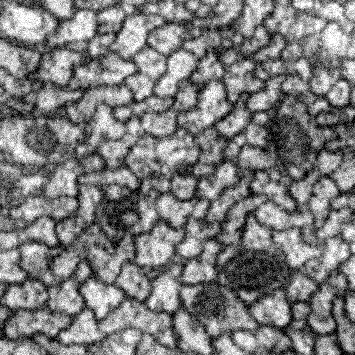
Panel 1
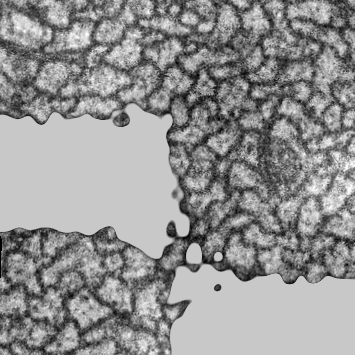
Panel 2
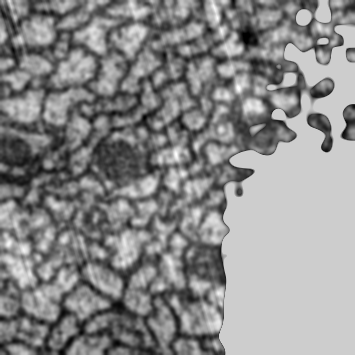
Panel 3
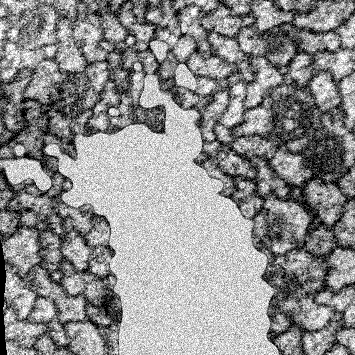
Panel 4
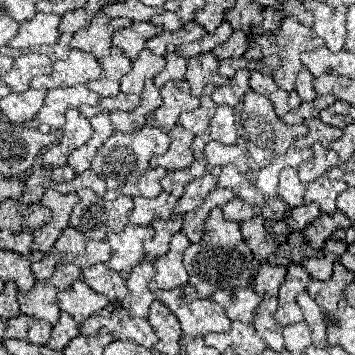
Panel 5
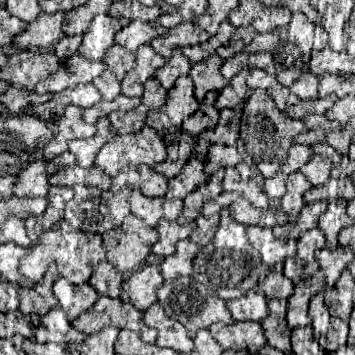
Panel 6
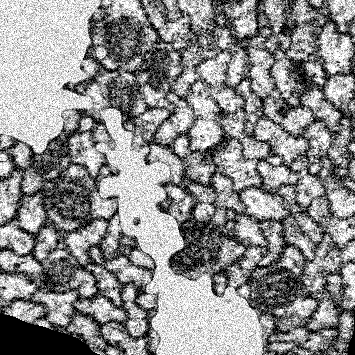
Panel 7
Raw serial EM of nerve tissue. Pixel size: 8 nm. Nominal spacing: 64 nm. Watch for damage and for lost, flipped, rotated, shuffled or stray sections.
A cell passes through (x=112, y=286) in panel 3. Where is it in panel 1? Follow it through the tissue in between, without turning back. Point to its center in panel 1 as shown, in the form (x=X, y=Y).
(x=133, y=280)

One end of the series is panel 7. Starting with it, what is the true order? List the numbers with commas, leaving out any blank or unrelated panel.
7, 4, 6, 1, 2, 5, 3

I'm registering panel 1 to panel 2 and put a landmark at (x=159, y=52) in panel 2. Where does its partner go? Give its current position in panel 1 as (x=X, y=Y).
(x=161, y=38)

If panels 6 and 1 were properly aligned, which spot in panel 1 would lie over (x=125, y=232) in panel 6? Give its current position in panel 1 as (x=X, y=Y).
(x=153, y=233)

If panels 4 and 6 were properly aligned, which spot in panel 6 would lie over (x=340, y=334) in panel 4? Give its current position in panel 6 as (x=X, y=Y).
(x=10, y=282)

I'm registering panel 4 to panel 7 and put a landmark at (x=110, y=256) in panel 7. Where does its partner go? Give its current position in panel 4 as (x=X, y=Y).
(x=234, y=74)

